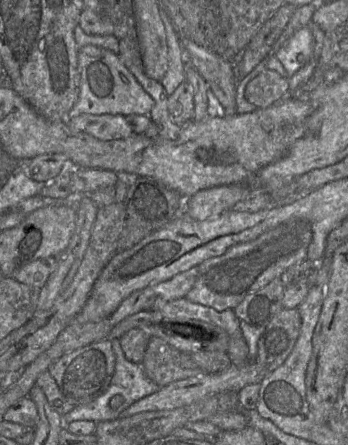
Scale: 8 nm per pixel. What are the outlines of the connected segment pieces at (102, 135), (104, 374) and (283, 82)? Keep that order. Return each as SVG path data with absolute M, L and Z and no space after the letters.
M81 114L64 119L64 122L71 130L88 133L103 141L125 139L134 134L121 114Z
M111 338L92 342L73 350L53 362L47 369L68 402L74 406L89 404L103 394L115 371L115 354Z
M265 69L247 84L245 98L258 109L268 108L289 93L289 80L278 72Z

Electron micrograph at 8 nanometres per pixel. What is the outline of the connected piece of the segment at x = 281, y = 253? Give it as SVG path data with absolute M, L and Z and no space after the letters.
M294 219L263 233L255 240L233 245L221 256L207 259L198 265L197 279L185 297L218 311L234 309L248 294L279 278L292 265L308 259L312 238L310 223Z

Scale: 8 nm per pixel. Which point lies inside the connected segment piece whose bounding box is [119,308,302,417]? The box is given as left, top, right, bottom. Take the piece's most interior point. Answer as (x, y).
(279, 337)

